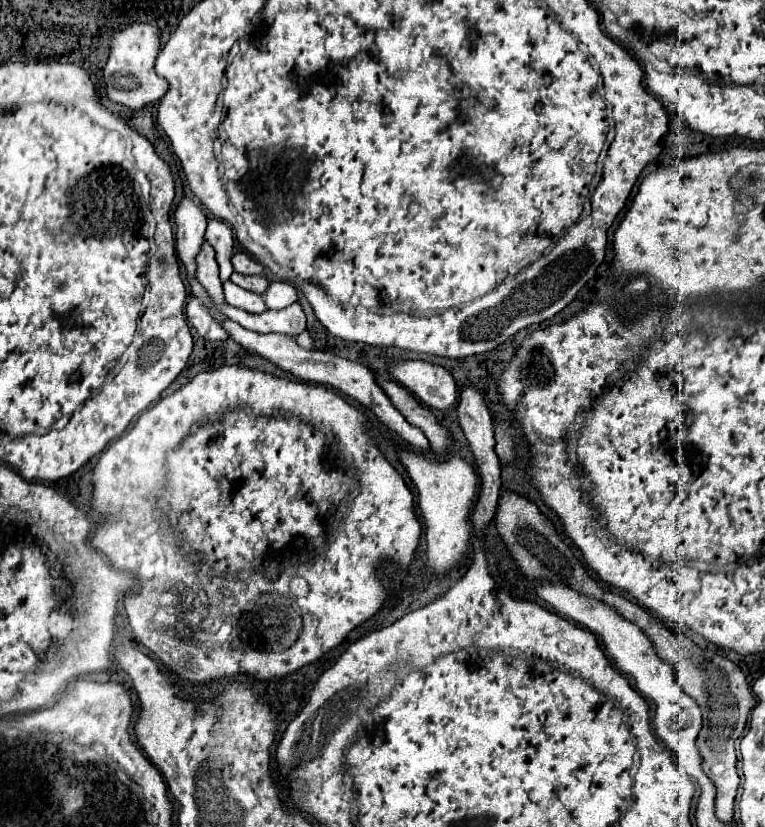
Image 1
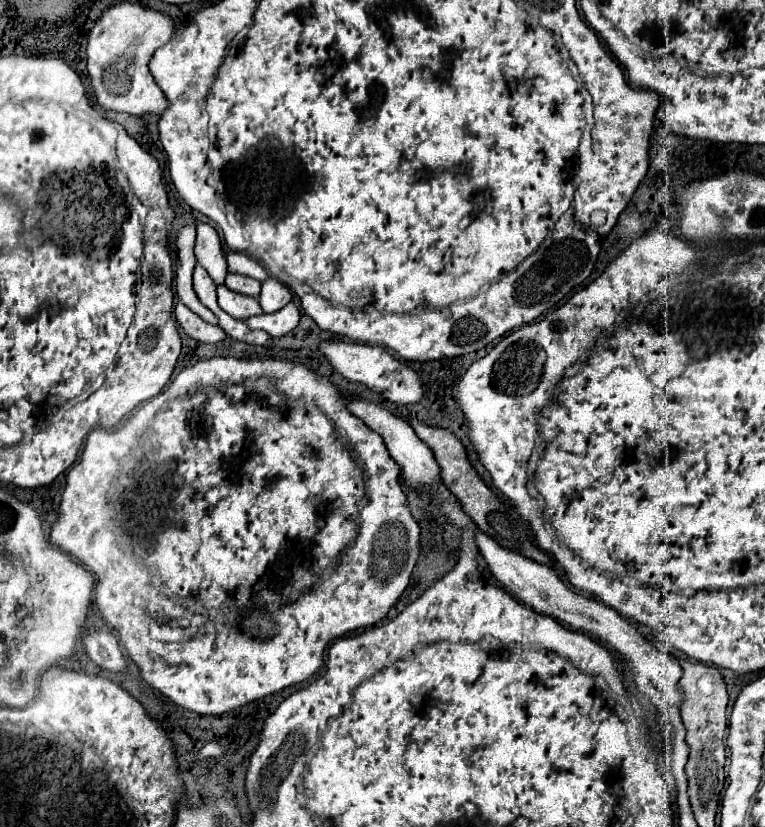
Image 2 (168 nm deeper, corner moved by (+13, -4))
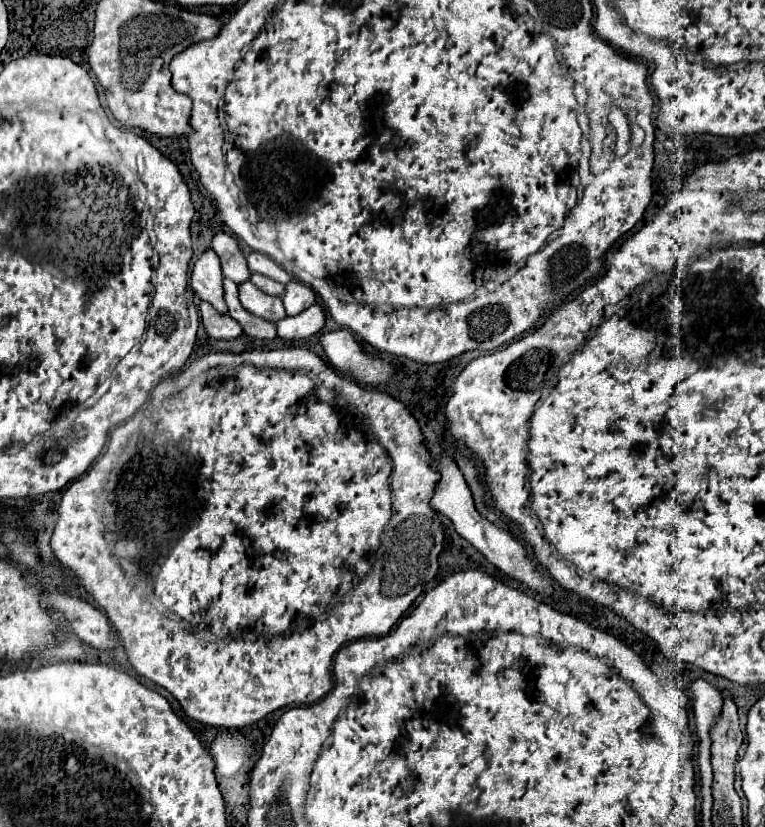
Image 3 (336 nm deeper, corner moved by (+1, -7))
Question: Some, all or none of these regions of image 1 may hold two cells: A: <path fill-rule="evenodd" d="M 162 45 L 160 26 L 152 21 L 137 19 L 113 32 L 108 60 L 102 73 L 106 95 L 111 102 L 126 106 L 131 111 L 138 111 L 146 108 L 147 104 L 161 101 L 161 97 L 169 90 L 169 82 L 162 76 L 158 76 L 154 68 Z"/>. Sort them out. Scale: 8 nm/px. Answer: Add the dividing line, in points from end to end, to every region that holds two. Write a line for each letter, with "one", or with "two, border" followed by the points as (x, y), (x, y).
A: one

